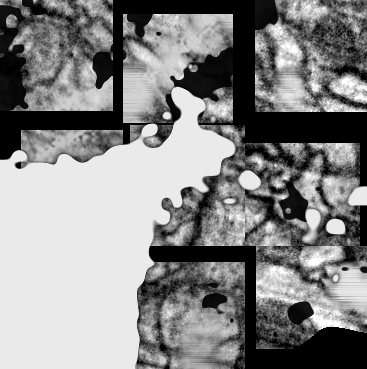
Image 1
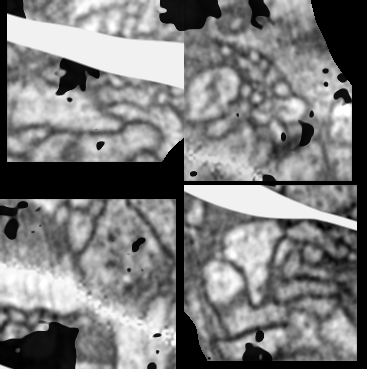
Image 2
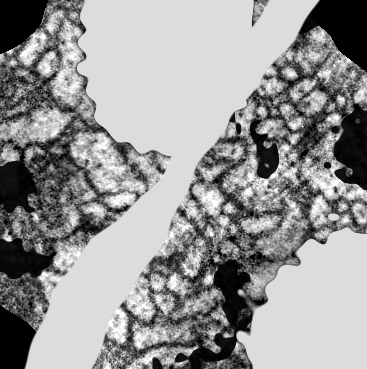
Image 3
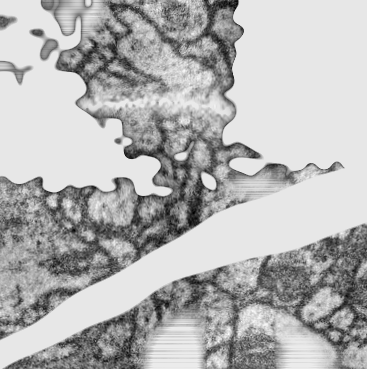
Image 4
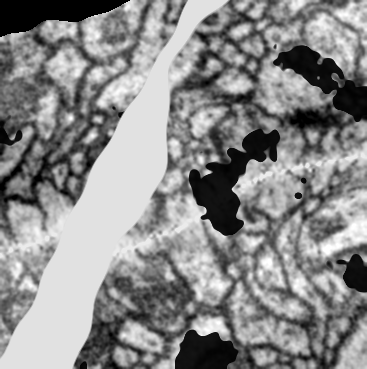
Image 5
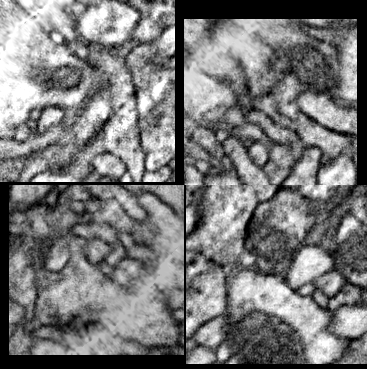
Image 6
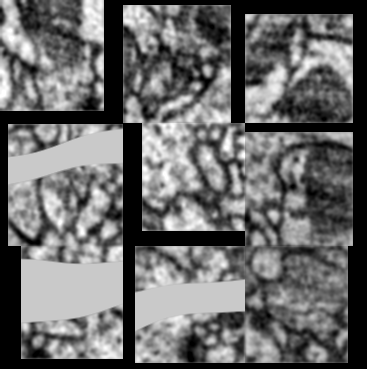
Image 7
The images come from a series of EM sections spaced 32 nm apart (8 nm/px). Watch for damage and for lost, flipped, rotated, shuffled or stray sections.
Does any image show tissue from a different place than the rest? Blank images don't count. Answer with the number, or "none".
7

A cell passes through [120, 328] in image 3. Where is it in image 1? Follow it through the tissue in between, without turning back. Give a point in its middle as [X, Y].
[341, 191]

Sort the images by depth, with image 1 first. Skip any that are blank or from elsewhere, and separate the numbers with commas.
1, 2, 6, 4, 5, 3

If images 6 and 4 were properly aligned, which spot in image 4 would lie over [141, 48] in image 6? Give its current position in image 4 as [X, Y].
[149, 230]

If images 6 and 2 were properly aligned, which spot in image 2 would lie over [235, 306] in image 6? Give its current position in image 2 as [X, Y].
[71, 266]

